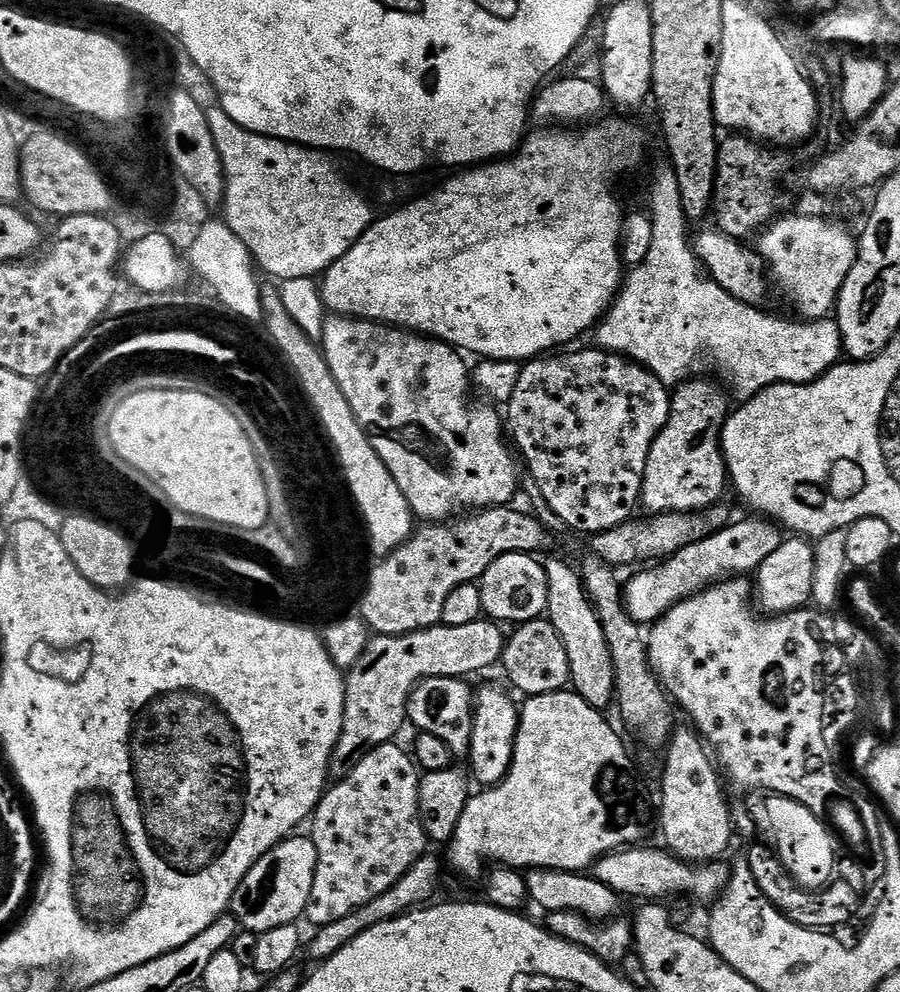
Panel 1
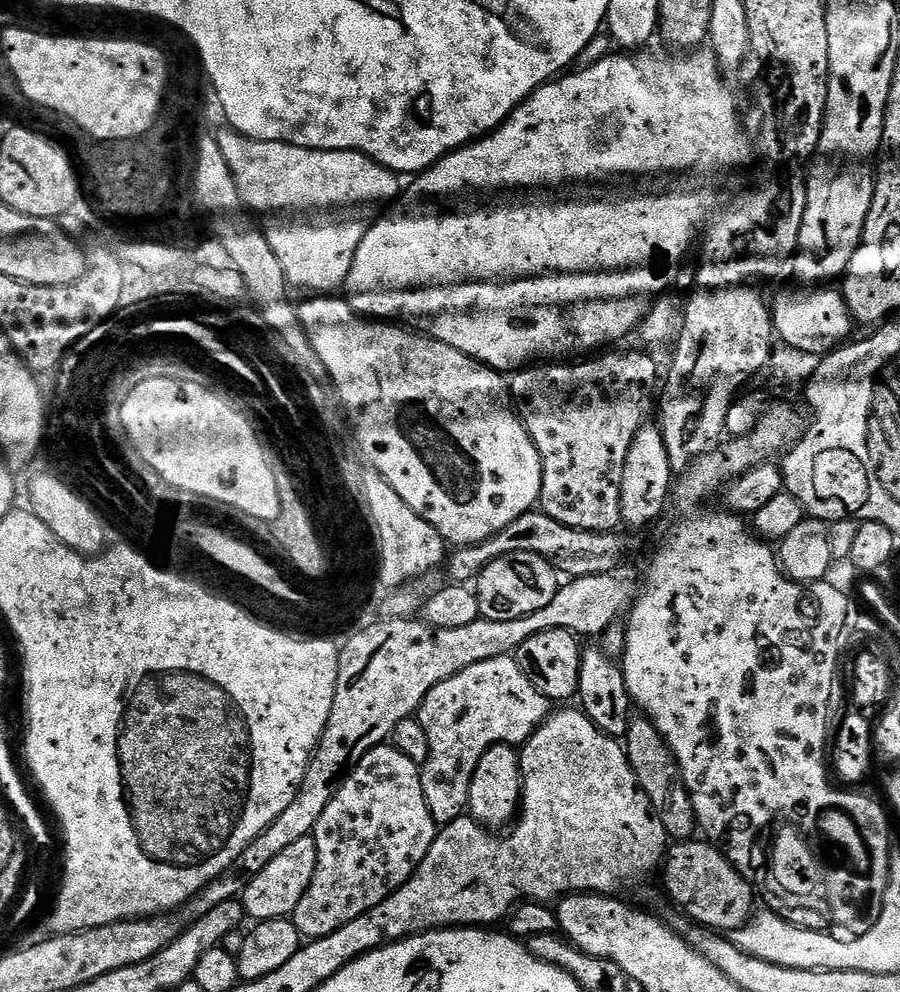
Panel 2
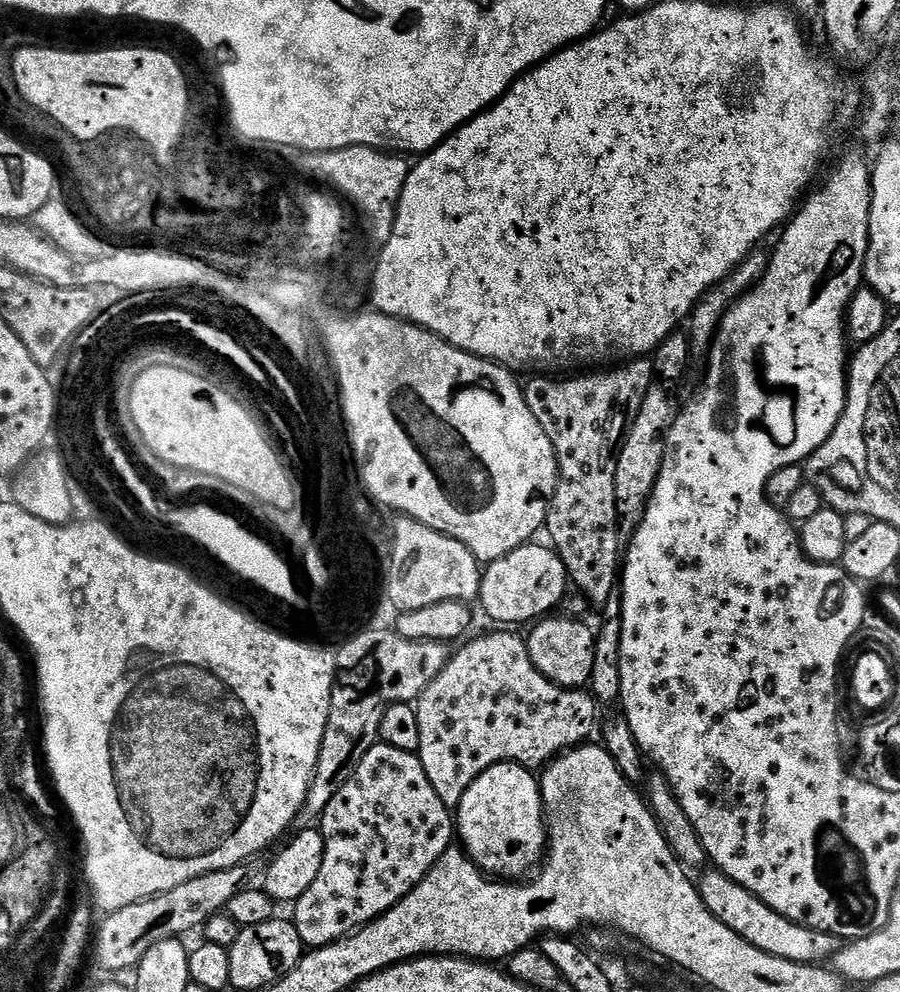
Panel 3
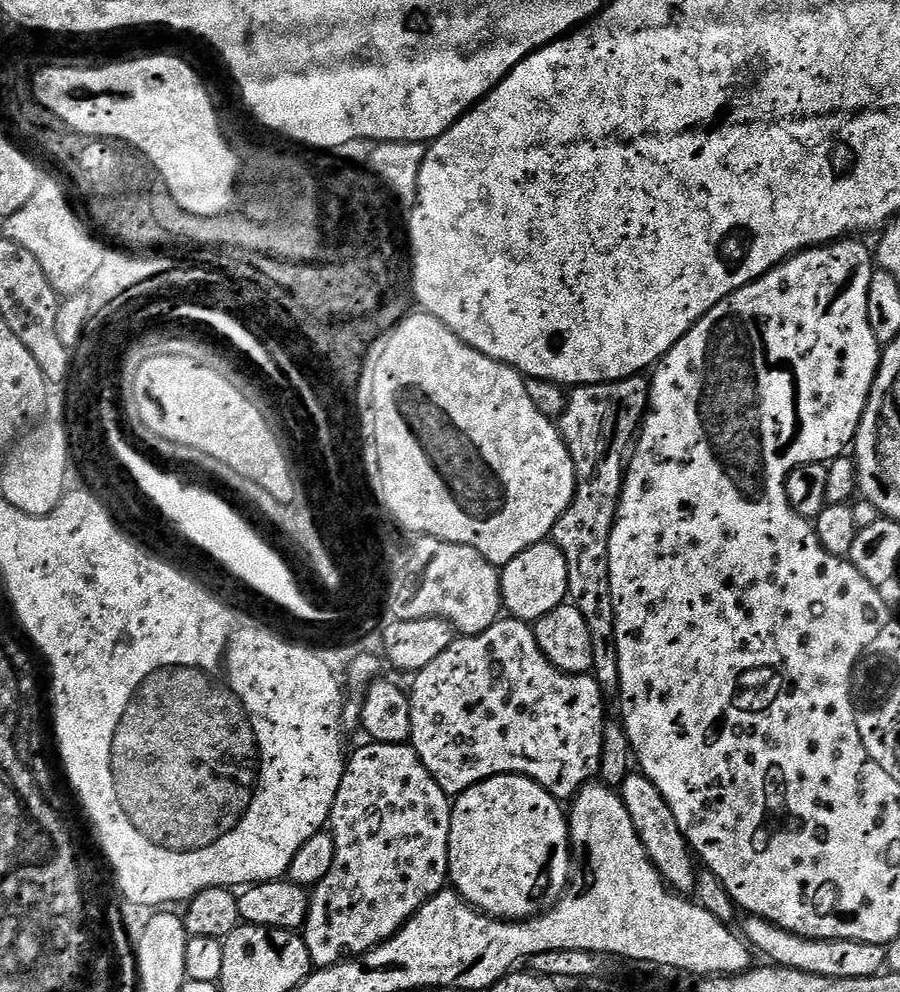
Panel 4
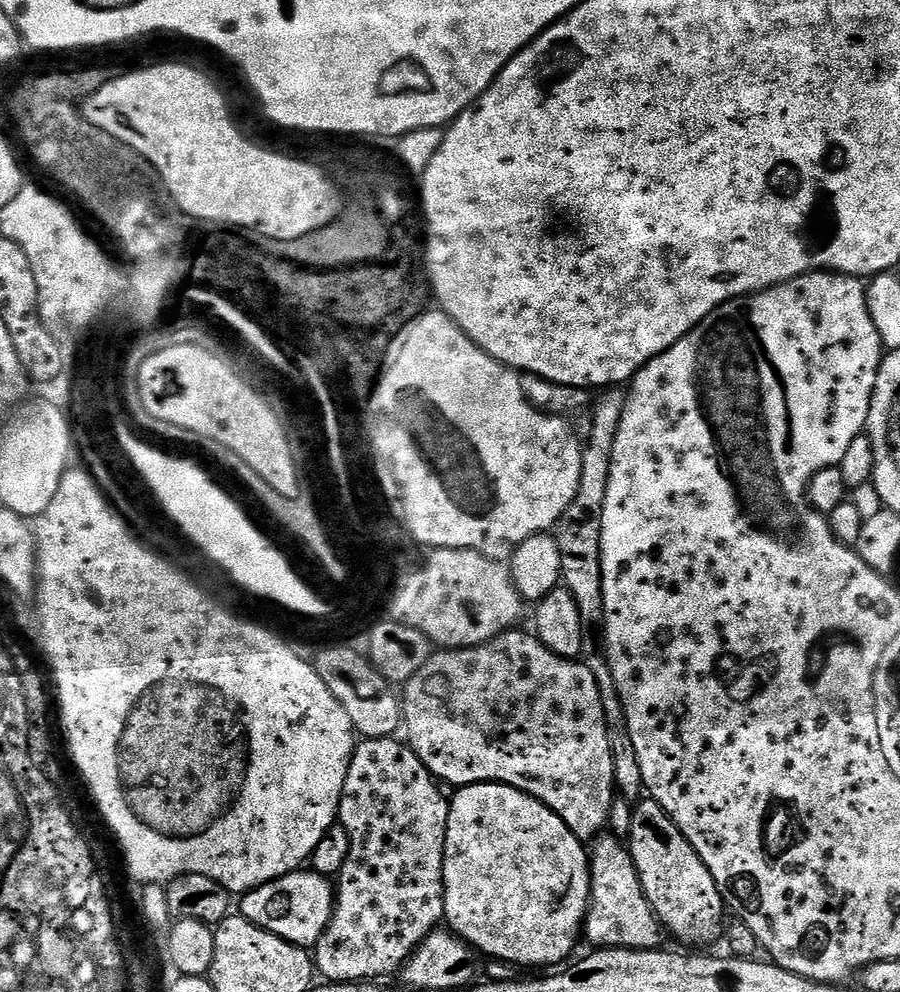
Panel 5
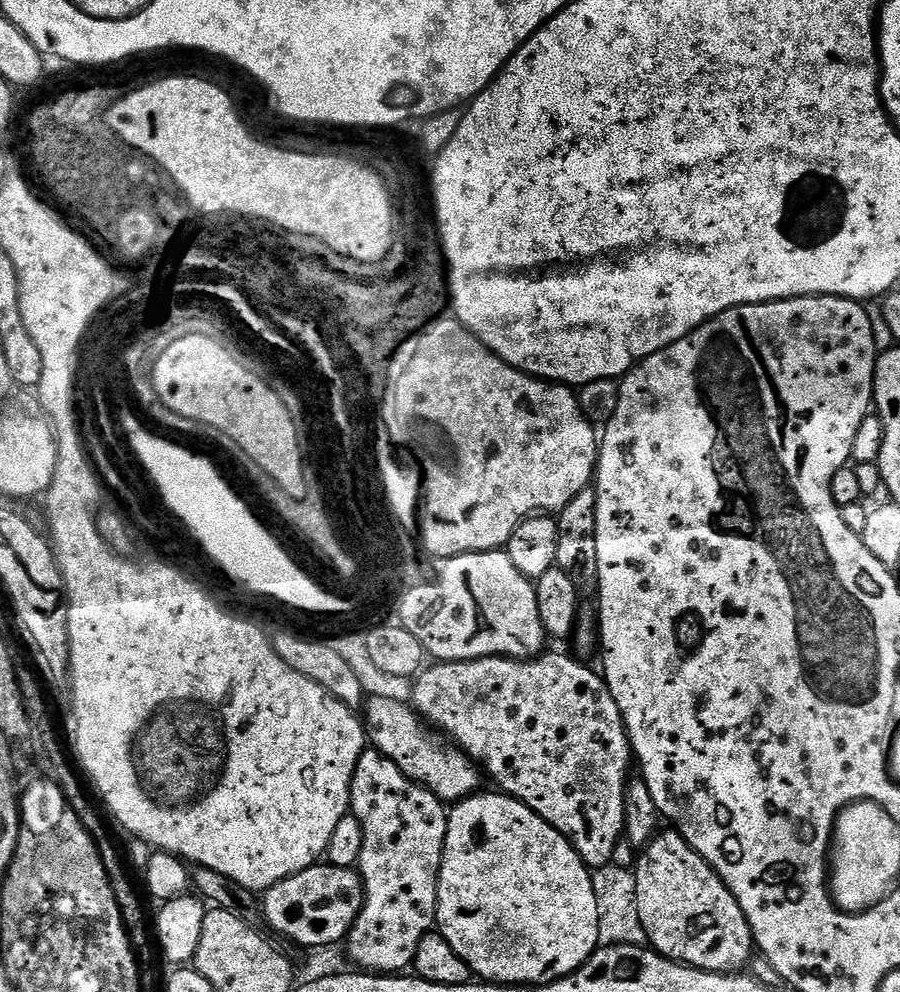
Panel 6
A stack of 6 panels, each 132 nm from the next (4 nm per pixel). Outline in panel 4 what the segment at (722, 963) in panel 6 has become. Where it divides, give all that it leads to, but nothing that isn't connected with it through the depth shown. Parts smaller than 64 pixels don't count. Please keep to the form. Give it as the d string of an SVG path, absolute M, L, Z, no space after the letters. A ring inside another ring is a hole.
M633 770L624 779L618 791L630 814L630 822L634 822L634 830L638 830L638 838L642 838L642 846L650 862L654 862L660 877L674 891L681 894L692 894L696 886L698 864L682 830L678 830L678 822L674 819L674 813L670 811L670 806L666 806L666 798L662 798L658 786L654 786L654 782L650 782L650 778L646 778L643 772Z

